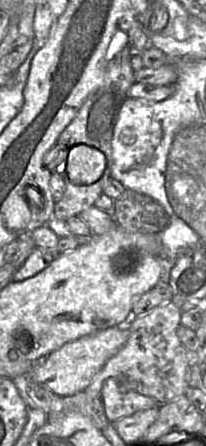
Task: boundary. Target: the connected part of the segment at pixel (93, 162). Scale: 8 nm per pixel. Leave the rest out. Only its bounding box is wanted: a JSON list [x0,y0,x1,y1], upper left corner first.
[66,144,106,185]

